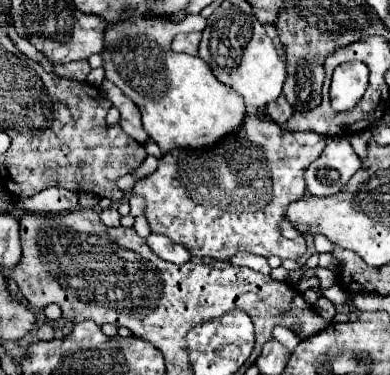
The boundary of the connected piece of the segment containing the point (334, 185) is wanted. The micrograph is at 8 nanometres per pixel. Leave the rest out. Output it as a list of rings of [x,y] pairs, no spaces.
[[[329,137],[323,153],[307,169],[305,181],[311,195],[335,195],[361,167],[361,159],[345,137]]]

